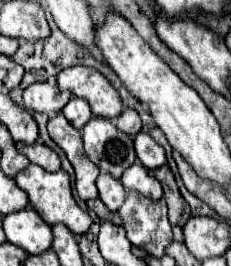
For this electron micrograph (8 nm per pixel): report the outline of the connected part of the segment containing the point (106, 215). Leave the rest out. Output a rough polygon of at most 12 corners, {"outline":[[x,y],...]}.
{"outline":[[100,198],[90,206],[98,218],[110,220],[112,224],[122,224],[118,212],[108,210]]}

